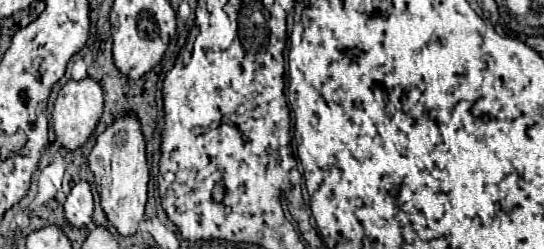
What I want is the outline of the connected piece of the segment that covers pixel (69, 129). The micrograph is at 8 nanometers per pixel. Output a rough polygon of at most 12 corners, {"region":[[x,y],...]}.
{"region":[[70,80],[52,110],[60,146],[78,150],[96,130],[104,96],[96,80]]}

